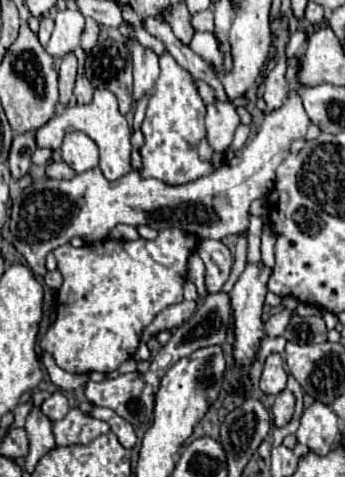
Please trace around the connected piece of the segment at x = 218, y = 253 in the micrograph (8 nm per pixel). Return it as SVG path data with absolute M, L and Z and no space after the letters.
M220 241L202 243L198 247L198 255L206 265L206 291L208 293L218 293L230 277L232 255L230 255L228 247Z

